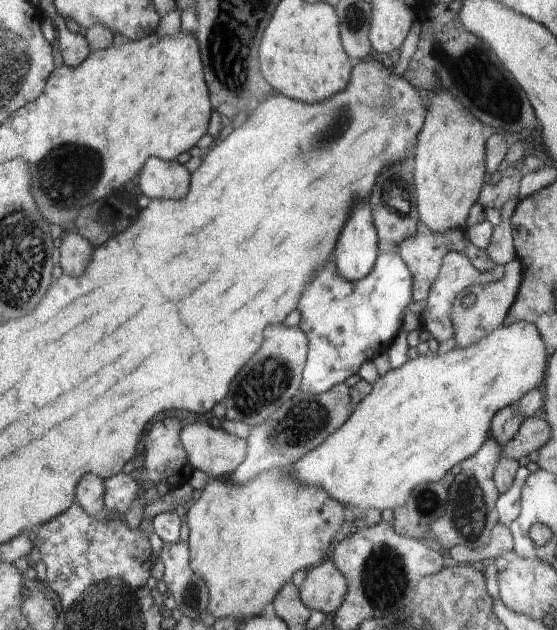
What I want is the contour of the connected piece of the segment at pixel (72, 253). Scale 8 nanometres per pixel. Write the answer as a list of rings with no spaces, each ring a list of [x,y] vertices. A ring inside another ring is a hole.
[[[67,234],[59,246],[61,250],[61,268],[65,274],[71,276],[79,276],[79,272],[83,272],[83,268],[87,266],[87,260],[91,258],[91,243],[83,240],[80,234]]]

